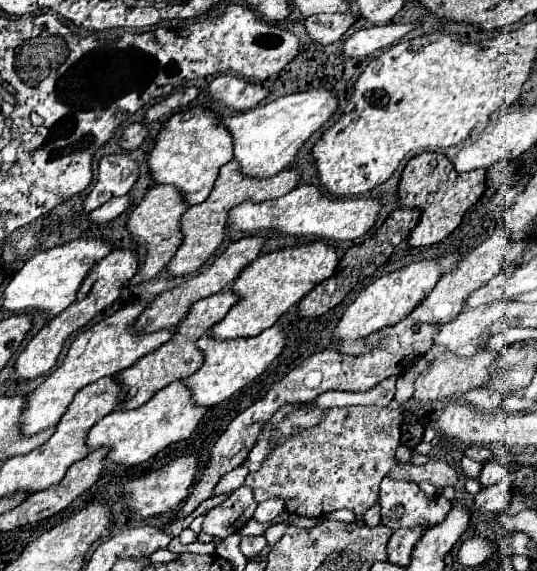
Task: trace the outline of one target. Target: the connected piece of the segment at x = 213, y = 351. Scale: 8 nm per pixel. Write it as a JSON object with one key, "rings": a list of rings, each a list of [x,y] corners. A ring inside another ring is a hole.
{"rings":[[[271,326],[265,332],[261,332],[255,338],[235,338],[235,340],[215,340],[209,334],[205,334],[199,342],[197,348],[205,354],[203,366],[183,382],[189,386],[193,400],[199,406],[215,406],[227,398],[231,398],[237,390],[253,382],[257,376],[261,376],[269,364],[283,352],[287,342],[287,336],[281,326]]]}

